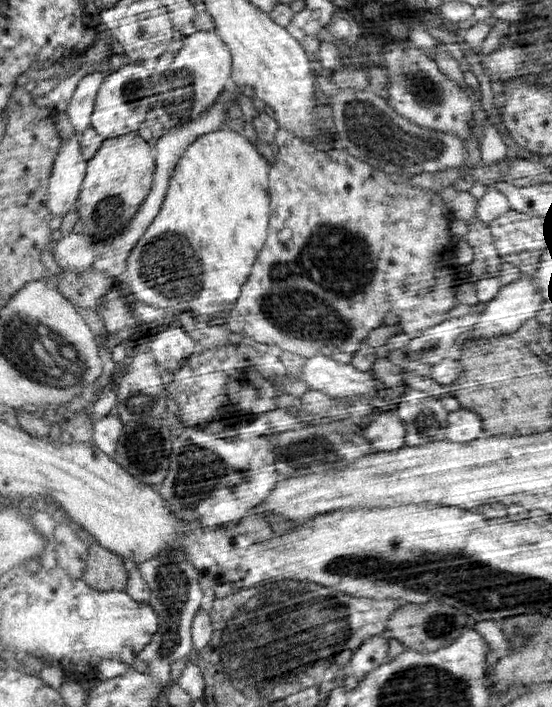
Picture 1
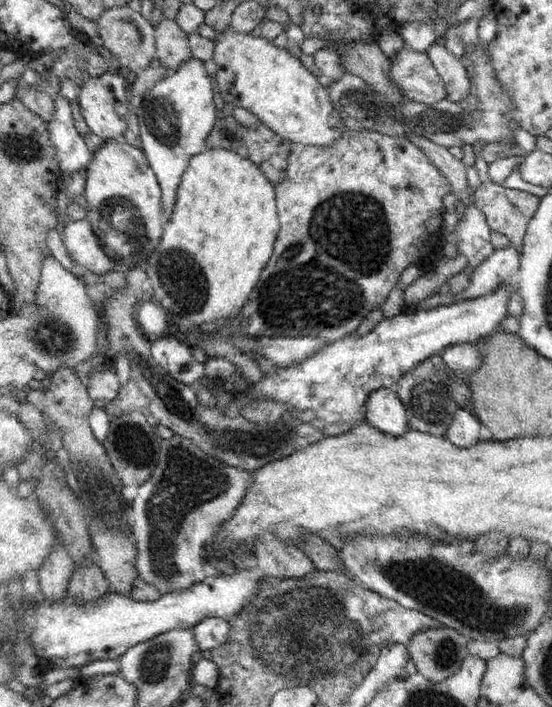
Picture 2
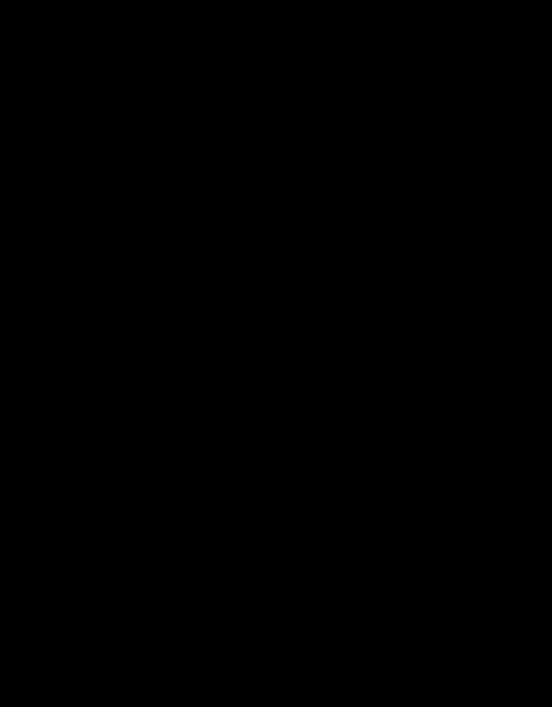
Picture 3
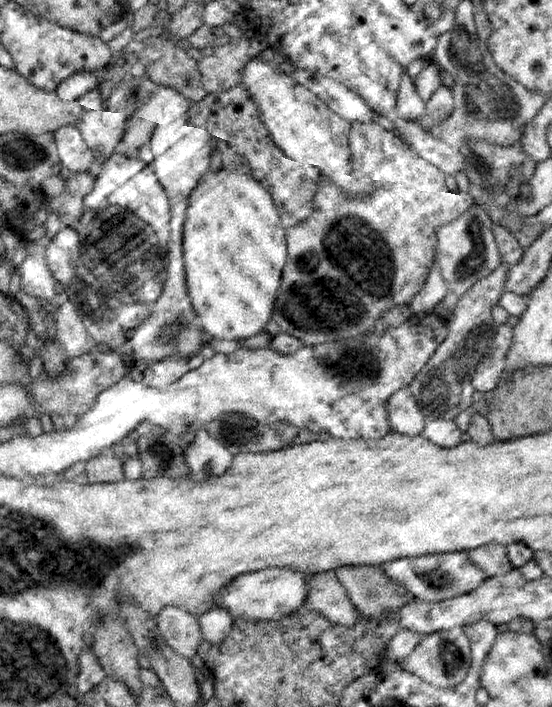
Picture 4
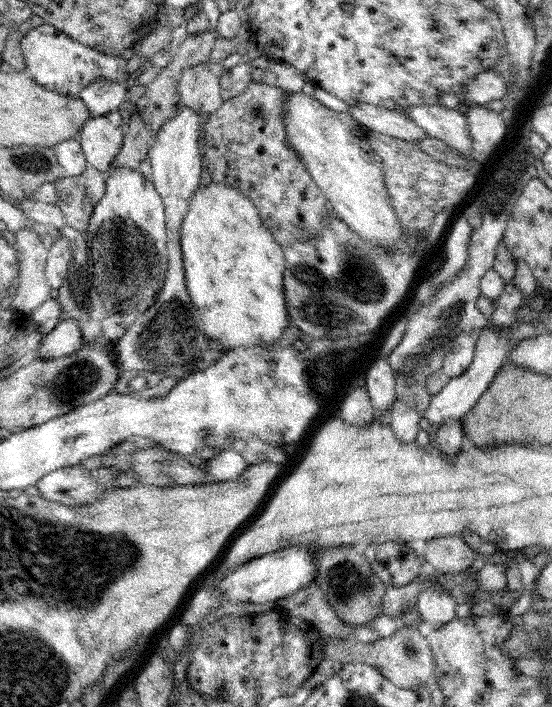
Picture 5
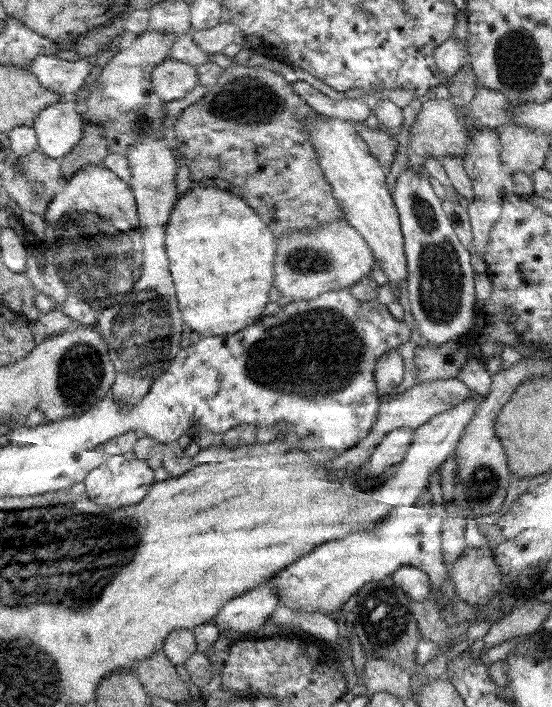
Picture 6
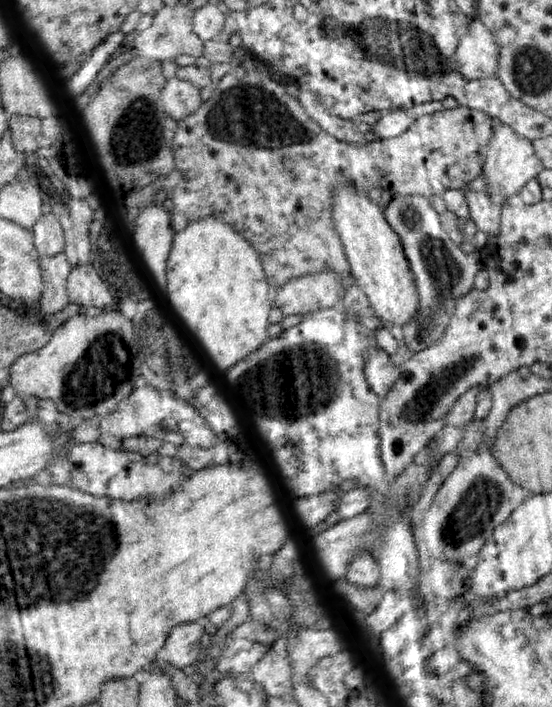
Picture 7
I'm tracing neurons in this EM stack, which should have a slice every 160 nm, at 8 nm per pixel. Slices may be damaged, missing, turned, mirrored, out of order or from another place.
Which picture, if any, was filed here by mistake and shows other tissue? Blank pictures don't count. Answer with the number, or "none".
none

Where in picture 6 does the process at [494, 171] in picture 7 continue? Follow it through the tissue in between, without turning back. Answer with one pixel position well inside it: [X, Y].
[522, 148]

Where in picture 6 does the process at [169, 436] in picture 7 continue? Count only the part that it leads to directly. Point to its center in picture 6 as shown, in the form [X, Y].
[129, 389]

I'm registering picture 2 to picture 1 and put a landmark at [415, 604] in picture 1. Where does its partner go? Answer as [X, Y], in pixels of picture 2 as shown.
[430, 621]

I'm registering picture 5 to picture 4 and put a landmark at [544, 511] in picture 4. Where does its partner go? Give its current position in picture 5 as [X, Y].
[504, 504]

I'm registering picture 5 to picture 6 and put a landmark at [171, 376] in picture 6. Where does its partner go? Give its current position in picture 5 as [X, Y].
[201, 392]

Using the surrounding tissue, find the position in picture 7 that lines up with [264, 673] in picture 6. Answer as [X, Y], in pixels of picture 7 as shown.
[276, 652]

